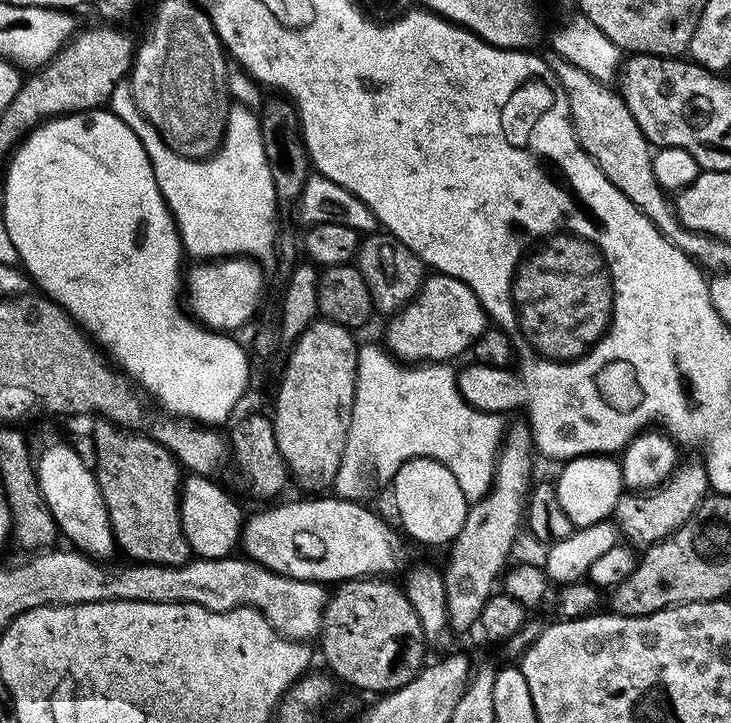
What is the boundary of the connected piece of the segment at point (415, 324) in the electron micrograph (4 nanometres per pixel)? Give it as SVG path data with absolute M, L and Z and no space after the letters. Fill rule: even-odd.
M443 274L429 275L419 294L389 320L392 321L388 324L386 347L397 360L409 366L455 361L455 356L463 352L465 355L490 324L474 290L466 282Z

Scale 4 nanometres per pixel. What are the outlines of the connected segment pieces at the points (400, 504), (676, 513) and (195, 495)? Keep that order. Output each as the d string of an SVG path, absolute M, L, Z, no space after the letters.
M430 458L407 460L392 477L390 487L396 495L396 512L400 515L401 524L399 527L405 533L408 531L420 544L451 545L458 530L462 530L462 522L466 522L470 502L462 494L458 478L454 478L454 474L450 474L442 462Z
M681 463L666 483L639 494L630 491L621 494L612 511L611 519L616 525L617 533L633 549L643 550L681 528L709 494L710 485L703 463Z
M189 475L180 489L180 521L193 553L202 560L217 560L231 556L242 540L246 512L215 479Z

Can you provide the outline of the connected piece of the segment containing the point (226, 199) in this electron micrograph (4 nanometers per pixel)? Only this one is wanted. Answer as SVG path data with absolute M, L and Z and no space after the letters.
M126 78L114 86L114 94L110 94L107 107L142 142L146 154L150 158L150 166L154 170L154 178L158 182L158 190L162 190L162 198L167 202L172 216L176 219L176 229L180 231L180 243L183 251L188 252L196 262L222 260L230 256L246 256L257 262L265 262L272 256L276 248L276 210L278 203L274 188L274 179L270 174L267 162L266 146L263 145L261 117L246 105L233 103L228 110L228 125L224 127L224 141L212 156L205 160L191 160L166 146L166 142L158 134L158 130L138 110L138 102L134 102L134 90L131 79Z

